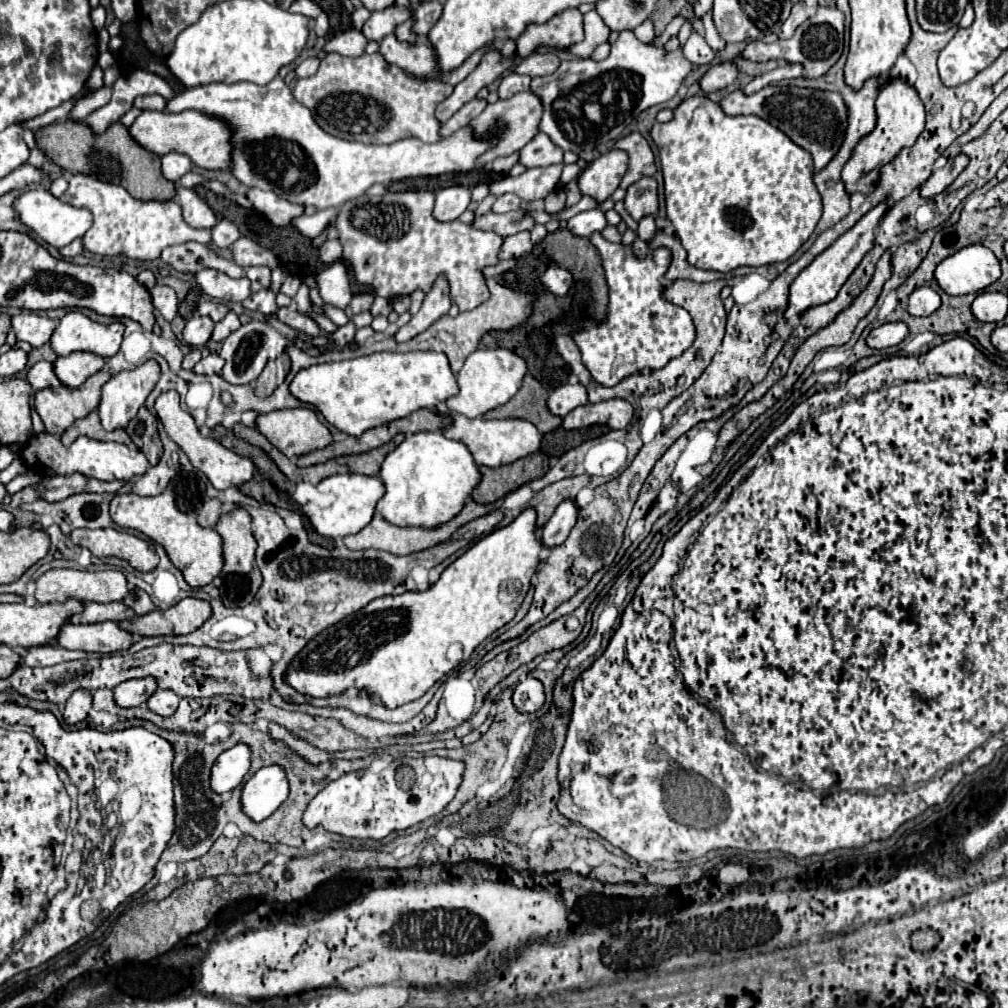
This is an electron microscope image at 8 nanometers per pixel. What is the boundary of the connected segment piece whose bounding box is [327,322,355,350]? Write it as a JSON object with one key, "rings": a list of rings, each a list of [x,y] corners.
{"rings":[[[349,322],[347,326],[341,326],[337,332],[329,334],[327,338],[333,342],[335,350],[345,350],[347,344],[353,340],[353,332],[355,332],[355,326],[353,326],[353,322]]]}

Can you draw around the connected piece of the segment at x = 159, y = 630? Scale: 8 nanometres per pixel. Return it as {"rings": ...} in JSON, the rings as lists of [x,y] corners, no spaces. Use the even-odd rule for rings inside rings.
{"rings":[[[187,598],[169,610],[153,610],[145,616],[135,616],[119,626],[135,636],[181,636],[191,634],[211,618],[211,606],[205,600]]]}

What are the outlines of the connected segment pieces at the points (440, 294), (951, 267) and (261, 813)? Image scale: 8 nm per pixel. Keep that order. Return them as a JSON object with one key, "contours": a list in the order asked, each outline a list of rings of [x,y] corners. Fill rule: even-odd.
{"contours":[[[[437,278],[437,286],[433,286],[433,290],[425,296],[421,310],[411,318],[409,324],[405,324],[395,332],[395,340],[407,342],[415,338],[417,334],[425,332],[433,322],[443,318],[449,312],[449,308],[451,308],[449,288],[445,286],[445,278]]],[[[965,246],[953,256],[945,258],[937,270],[935,280],[949,296],[965,296],[971,292],[981,292],[1001,276],[999,260],[995,254],[981,246]]],[[[275,764],[261,768],[243,786],[241,810],[253,822],[263,822],[285,802],[287,794],[289,784],[285,772]]]]}

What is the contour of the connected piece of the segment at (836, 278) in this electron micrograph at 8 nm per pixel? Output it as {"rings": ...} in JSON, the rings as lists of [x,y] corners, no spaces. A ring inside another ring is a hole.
{"rings":[[[881,202],[879,206],[875,206],[873,210],[869,210],[851,230],[847,230],[843,236],[839,236],[825,252],[821,252],[791,284],[789,288],[789,304],[785,310],[785,320],[789,324],[795,324],[797,318],[801,316],[801,312],[805,312],[807,308],[813,306],[821,306],[831,302],[837,292],[841,290],[841,286],[845,284],[845,280],[853,274],[853,270],[857,268],[857,264],[861,262],[861,258],[873,248],[873,228],[879,224],[879,220],[883,218],[887,210],[887,204]]]}

